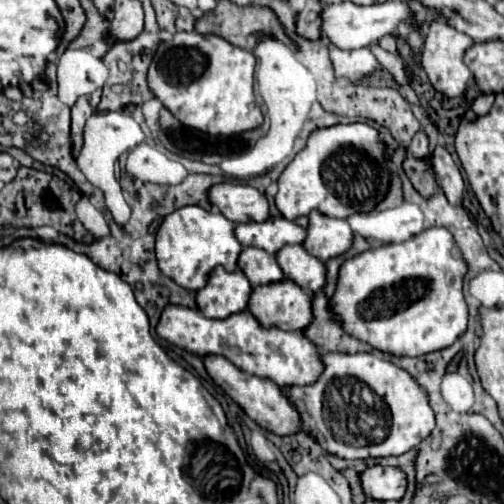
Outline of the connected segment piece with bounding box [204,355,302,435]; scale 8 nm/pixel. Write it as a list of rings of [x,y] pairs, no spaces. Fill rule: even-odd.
[[[208,355],[204,357],[204,365],[208,375],[246,411],[246,415],[250,419],[254,419],[260,427],[276,433],[276,435],[294,435],[298,431],[302,431],[302,419],[298,409],[294,407],[294,403],[286,397],[286,393],[270,379],[260,379],[256,375],[244,373],[240,371],[236,365],[232,365],[228,359],[224,357],[216,357],[216,355]]]

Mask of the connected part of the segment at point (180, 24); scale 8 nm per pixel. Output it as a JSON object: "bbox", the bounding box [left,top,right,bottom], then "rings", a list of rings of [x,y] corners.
{"bbox":[176,7,198,31],"rings":[[[178,7],[176,27],[178,27],[180,31],[192,31],[194,25],[196,25],[196,21],[198,21],[196,11],[190,11],[190,9],[186,9],[186,7]]]}

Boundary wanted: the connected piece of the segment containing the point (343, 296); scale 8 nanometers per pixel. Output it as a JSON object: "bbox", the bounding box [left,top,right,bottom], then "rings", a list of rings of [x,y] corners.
{"bbox":[332,227,468,357],"rings":[[[430,227],[404,243],[390,243],[360,253],[340,267],[338,289],[332,299],[334,313],[342,319],[344,331],[370,343],[372,347],[406,357],[422,357],[432,351],[450,347],[468,329],[468,303],[462,287],[468,263],[456,247],[452,233],[444,227]]]}

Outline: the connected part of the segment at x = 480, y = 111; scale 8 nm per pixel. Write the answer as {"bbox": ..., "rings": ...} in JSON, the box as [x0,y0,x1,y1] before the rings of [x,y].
{"bbox":[472,93,494,115],"rings":[[[490,93],[490,95],[480,95],[480,97],[472,103],[472,111],[474,111],[476,115],[486,115],[488,109],[492,107],[492,103],[494,103],[494,95],[492,95],[492,93]]]}

